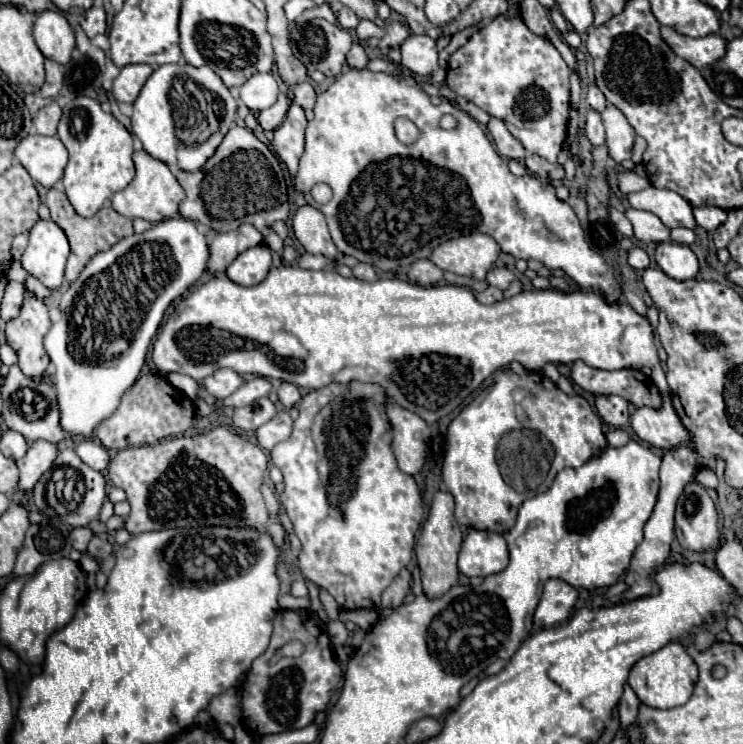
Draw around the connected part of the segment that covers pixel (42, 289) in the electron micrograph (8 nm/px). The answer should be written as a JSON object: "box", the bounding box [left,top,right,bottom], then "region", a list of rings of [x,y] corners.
{"box":[24,276,50,298],"region":[[[28,276],[28,280],[24,282],[26,284],[26,288],[36,296],[36,298],[46,298],[46,296],[50,296],[50,290],[40,282],[40,280],[36,280],[36,278],[32,278],[32,276]]]}

